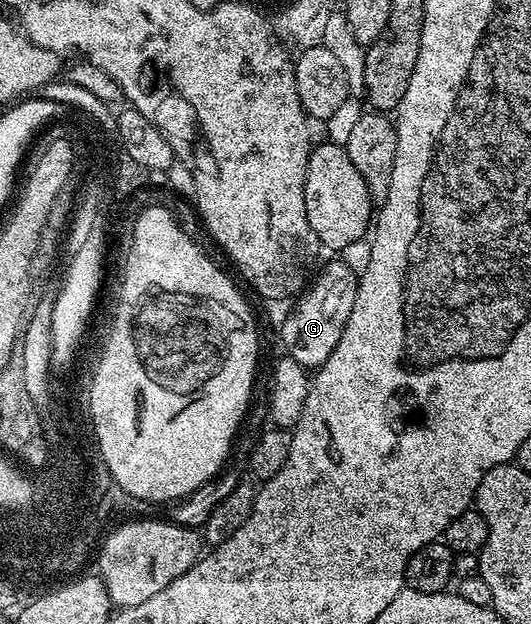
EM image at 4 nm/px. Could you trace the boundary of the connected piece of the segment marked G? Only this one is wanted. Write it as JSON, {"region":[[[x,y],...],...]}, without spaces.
{"region":[[[335,259],[321,269],[314,274],[313,280],[303,292],[298,294],[294,302],[296,305],[288,311],[279,329],[279,337],[287,348],[284,349],[286,356],[292,357],[308,371],[318,369],[325,363],[325,359],[329,359],[329,355],[333,355],[333,347],[337,347],[345,331],[345,323],[349,321],[349,311],[353,311],[359,286],[358,276],[352,269],[345,267],[341,259]]]}

